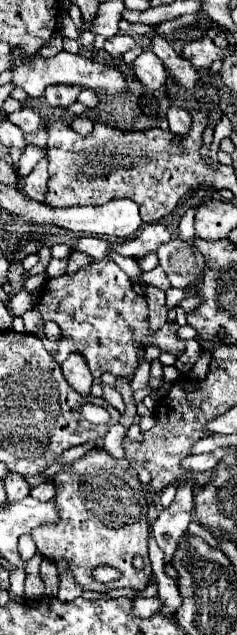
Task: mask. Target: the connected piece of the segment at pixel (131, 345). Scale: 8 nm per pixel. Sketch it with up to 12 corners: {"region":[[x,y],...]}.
{"region":[[112,258],[50,278],[42,320],[50,350],[88,360],[94,378],[132,380],[156,344],[180,358],[178,324],[154,334],[148,304]]}

